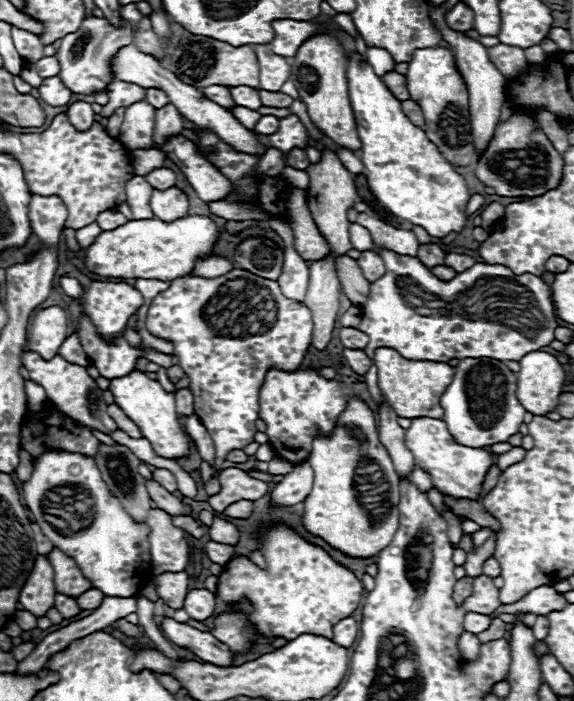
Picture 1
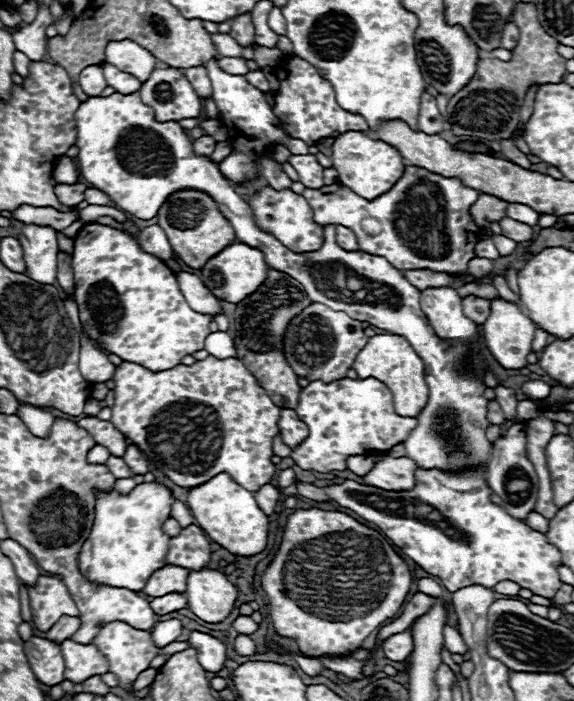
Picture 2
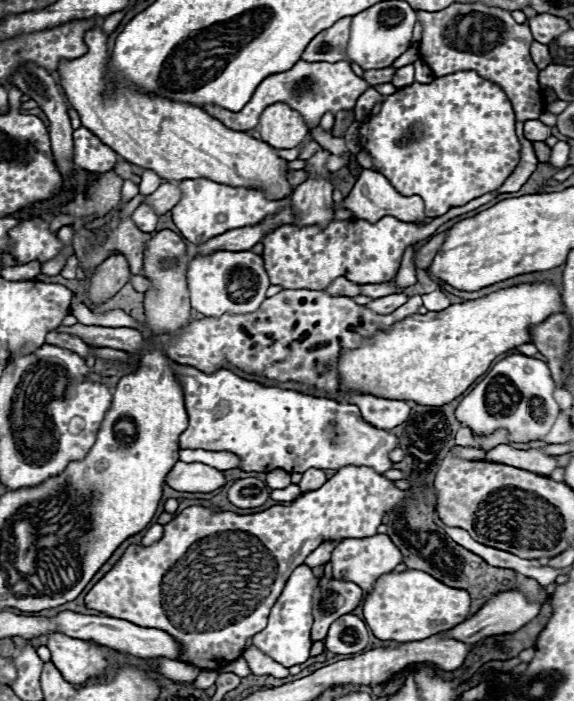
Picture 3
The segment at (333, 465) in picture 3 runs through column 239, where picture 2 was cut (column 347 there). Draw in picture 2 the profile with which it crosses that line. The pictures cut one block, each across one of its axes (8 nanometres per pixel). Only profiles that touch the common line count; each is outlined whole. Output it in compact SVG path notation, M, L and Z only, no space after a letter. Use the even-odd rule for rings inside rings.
M340 378L332 382L314 380L306 388L302 388L302 396L296 408L296 414L300 420L306 422L310 434L308 438L292 448L290 458L302 468L302 470L316 470L316 472L332 472L332 470L346 470L346 456L366 454L366 450L390 450L392 446L400 444L410 436L410 432L416 428L416 418L404 418L394 412L392 404L392 392L374 378Z

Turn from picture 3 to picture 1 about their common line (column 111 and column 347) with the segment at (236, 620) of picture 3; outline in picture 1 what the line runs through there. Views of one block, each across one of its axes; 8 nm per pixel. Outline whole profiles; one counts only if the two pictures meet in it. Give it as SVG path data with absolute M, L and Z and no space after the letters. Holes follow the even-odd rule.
M272 526L260 532L258 538L262 538L262 554L268 568L260 570L244 556L230 560L218 576L218 596L226 604L250 598L254 606L250 620L258 624L264 636L296 638L300 634L316 634L332 638L334 624L358 608L364 592L362 582L350 570L336 564L322 548L302 540L294 530L286 532Z

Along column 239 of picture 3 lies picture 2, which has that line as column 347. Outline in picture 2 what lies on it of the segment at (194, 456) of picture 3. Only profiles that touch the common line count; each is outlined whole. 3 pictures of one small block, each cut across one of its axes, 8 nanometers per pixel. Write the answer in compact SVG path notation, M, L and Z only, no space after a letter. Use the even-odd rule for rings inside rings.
M348 456L346 466L348 466L348 470L352 470L354 474L364 476L364 474L374 466L374 462L372 462L370 456Z

